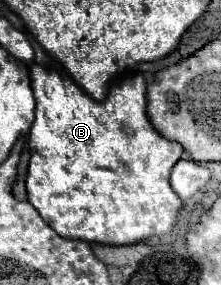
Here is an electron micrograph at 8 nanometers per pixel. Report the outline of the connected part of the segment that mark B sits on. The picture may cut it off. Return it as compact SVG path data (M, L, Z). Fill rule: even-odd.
M31 64L31 88L37 100L35 122L29 132L31 162L27 174L29 202L41 218L63 238L85 240L91 244L129 246L153 236L171 234L183 200L175 196L169 176L171 168L181 160L185 148L171 142L151 126L147 116L147 82L141 74L119 78L111 84L107 100L95 102L67 74Z

